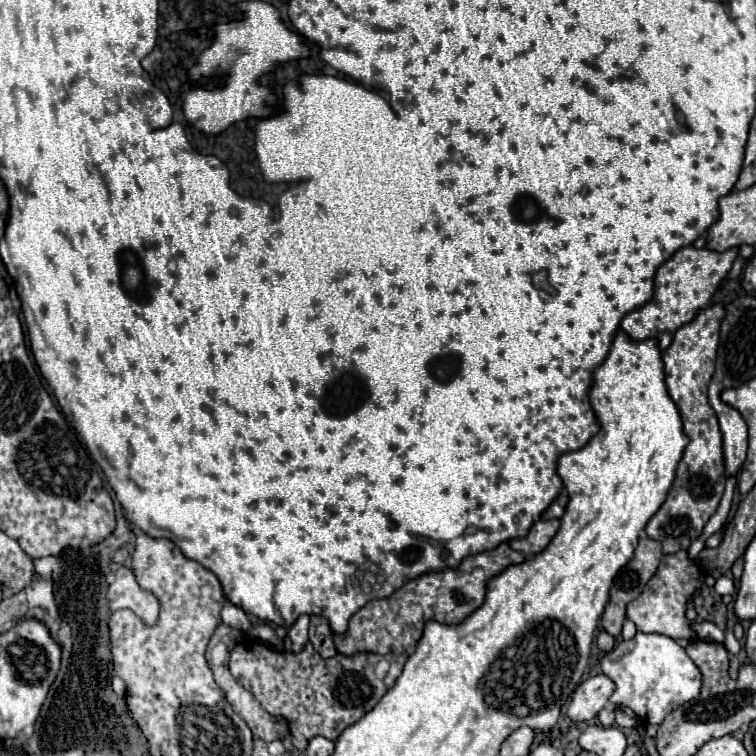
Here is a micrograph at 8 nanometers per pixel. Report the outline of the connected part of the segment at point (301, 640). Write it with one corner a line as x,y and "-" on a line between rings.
302,614
290,628
288,628
288,634
284,636
284,648
288,652
300,652
304,648
304,644
308,642
308,622
310,622
310,616

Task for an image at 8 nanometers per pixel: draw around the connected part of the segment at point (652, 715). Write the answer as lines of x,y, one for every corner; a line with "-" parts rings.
638,632
632,640
622,640
612,652
604,654
600,668
616,684
610,704
628,706
644,724
662,724
670,712
694,700
702,686
702,674
686,656
684,648
676,640
660,634

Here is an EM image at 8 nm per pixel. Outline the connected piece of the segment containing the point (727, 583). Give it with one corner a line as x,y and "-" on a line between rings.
720,576
720,578
716,580
716,584
714,584
714,590
716,590
720,596
724,596
724,594
734,594
734,580
730,580
730,578
726,578
726,576

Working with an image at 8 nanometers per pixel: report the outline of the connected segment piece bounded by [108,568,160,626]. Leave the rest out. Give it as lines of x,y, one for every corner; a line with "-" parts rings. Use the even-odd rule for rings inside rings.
118,568
116,580
108,588
108,602
112,612
128,608
138,618
142,618
146,626
154,626
158,622
158,614
160,614
158,598
152,592
142,590
138,586
134,572
130,568

